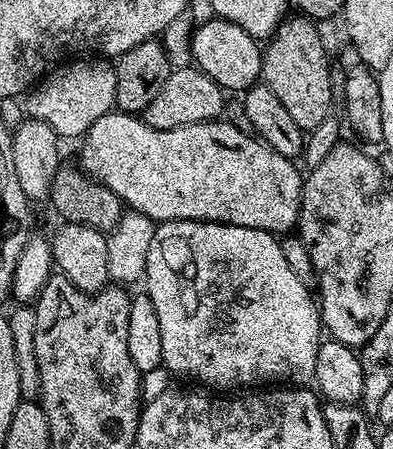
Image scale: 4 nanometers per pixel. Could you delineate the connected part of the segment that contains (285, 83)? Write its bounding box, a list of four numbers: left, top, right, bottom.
[261,16,334,132]

